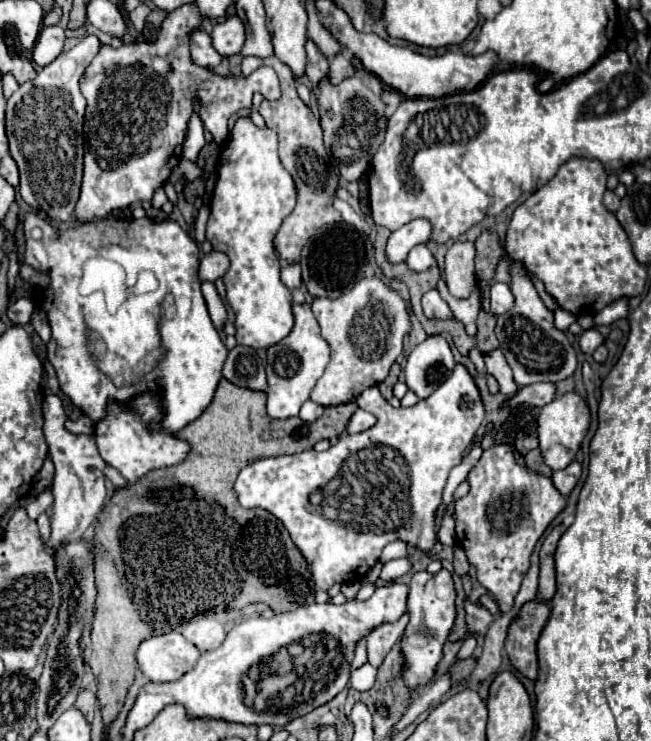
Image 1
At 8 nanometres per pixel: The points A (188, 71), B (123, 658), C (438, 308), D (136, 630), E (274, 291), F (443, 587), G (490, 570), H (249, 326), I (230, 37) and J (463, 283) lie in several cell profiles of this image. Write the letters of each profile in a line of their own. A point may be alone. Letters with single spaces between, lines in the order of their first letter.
A
B D
C
E H
F
G
I
J

